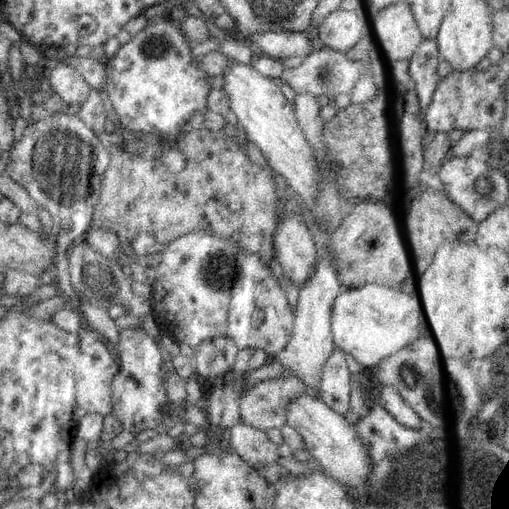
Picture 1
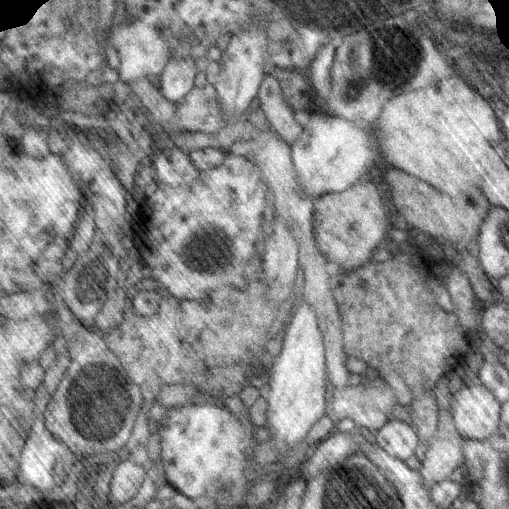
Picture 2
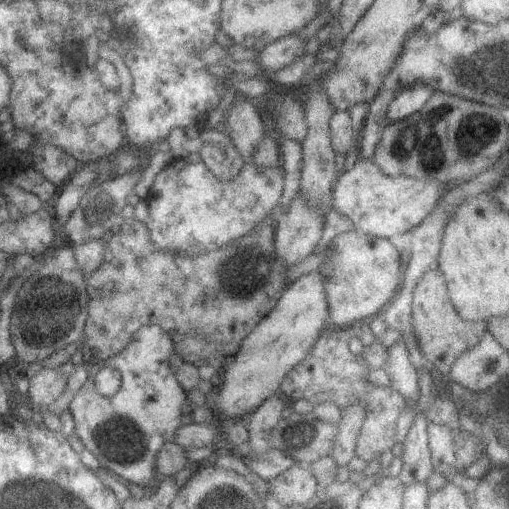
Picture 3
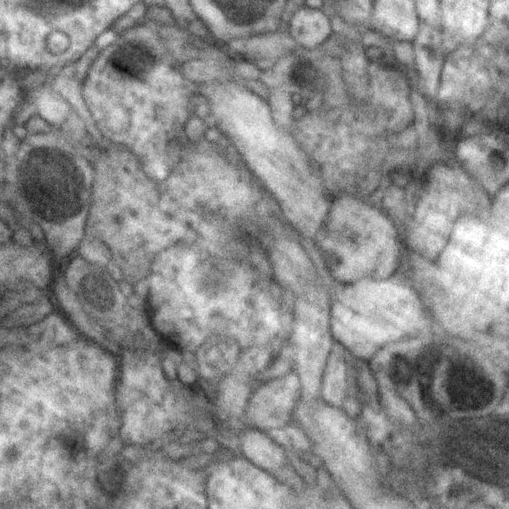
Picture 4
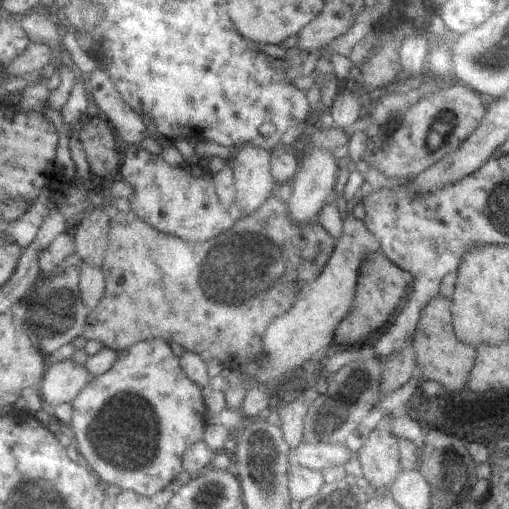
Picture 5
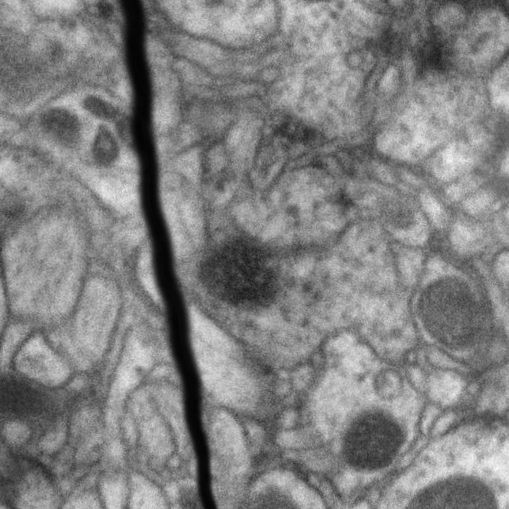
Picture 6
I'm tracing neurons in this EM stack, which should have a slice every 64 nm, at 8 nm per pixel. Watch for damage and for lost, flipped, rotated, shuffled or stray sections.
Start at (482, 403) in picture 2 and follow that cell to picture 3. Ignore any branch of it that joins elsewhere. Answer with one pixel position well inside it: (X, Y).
(380, 506)

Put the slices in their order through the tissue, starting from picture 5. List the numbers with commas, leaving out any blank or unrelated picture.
5, 6, 3, 4, 1, 2

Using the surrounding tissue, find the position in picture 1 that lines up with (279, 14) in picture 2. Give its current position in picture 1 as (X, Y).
(379, 468)

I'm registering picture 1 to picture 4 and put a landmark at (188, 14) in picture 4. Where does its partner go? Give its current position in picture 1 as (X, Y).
(216, 8)

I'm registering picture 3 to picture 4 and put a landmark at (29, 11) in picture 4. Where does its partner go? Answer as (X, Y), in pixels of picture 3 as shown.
(13, 483)

